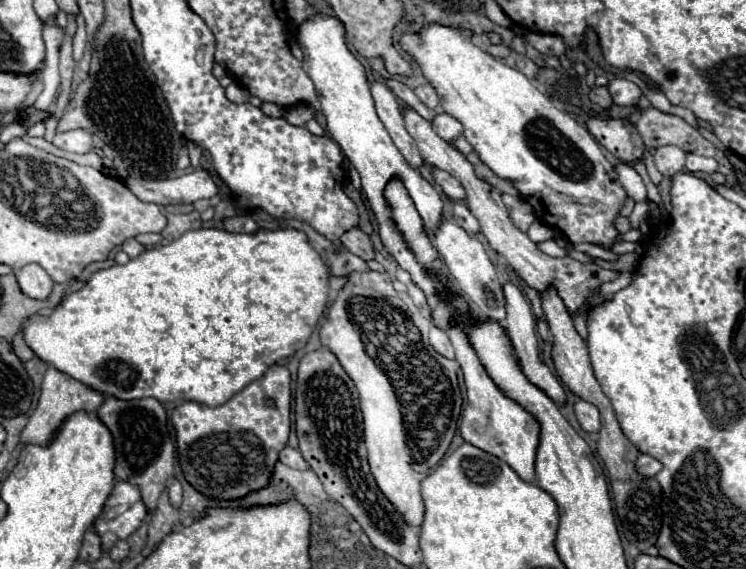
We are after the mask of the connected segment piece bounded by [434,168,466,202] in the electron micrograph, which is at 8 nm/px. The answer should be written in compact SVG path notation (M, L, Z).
M434 168L434 180L436 180L436 184L444 190L444 194L446 194L448 198L458 200L458 202L466 200L466 190L464 190L464 186L462 186L454 176L450 176L448 172L442 172L442 170L436 170L436 168Z

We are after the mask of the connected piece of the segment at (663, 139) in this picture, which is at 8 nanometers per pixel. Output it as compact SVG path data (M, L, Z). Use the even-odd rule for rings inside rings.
M656 108L644 110L636 128L646 142L646 148L650 148L650 150L674 144L674 146L682 148L684 152L692 152L692 154L700 154L700 156L716 154L716 148L696 128L692 128L678 116L664 114Z

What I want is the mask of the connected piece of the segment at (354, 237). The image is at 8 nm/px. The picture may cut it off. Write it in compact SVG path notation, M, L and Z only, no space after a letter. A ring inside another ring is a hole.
M352 228L352 230L344 232L340 236L340 242L342 242L342 246L346 250L350 250L356 256L360 256L362 260L372 260L374 258L374 250L372 250L370 238L360 228Z

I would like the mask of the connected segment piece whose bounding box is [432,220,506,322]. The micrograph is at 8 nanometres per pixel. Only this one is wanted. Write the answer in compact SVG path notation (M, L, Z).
M444 220L440 224L432 242L434 242L434 248L438 250L440 258L444 260L444 266L446 266L454 286L458 286L458 292L470 302L474 312L492 322L504 322L504 318L506 318L504 304L506 302L504 302L504 294L502 294L502 284L498 282L496 268L490 262L488 254L484 252L482 242L478 238L466 234L466 230L462 230L452 220Z

